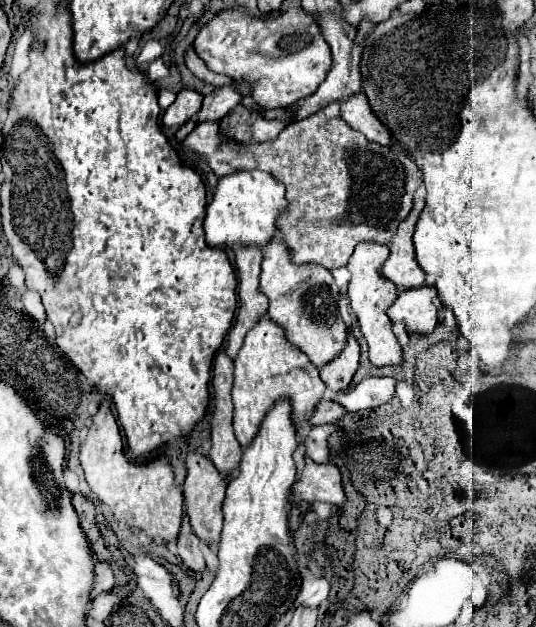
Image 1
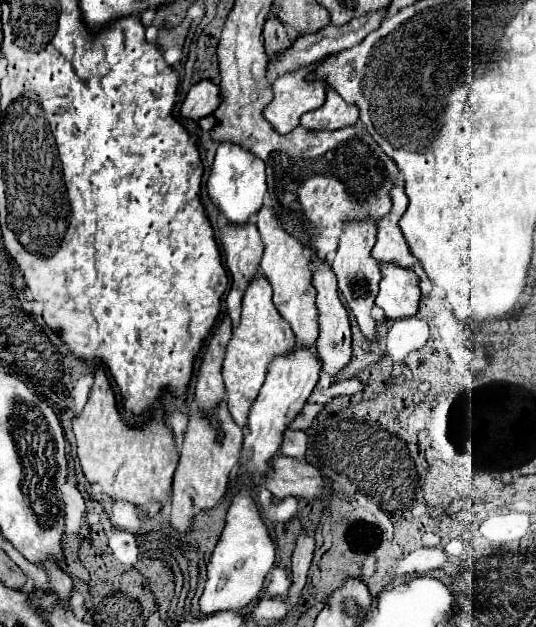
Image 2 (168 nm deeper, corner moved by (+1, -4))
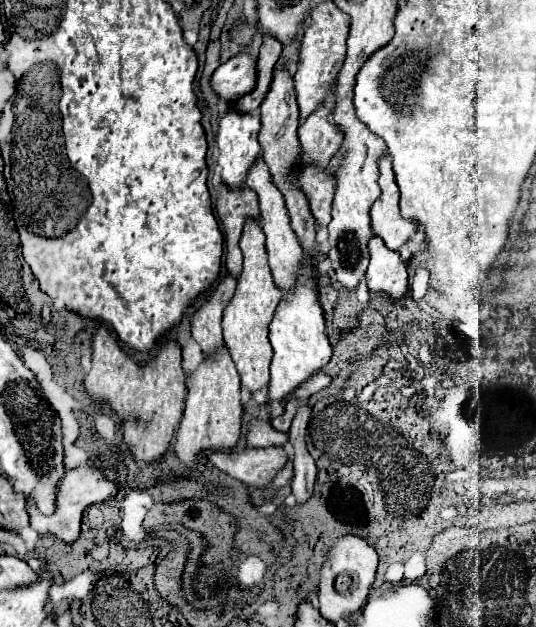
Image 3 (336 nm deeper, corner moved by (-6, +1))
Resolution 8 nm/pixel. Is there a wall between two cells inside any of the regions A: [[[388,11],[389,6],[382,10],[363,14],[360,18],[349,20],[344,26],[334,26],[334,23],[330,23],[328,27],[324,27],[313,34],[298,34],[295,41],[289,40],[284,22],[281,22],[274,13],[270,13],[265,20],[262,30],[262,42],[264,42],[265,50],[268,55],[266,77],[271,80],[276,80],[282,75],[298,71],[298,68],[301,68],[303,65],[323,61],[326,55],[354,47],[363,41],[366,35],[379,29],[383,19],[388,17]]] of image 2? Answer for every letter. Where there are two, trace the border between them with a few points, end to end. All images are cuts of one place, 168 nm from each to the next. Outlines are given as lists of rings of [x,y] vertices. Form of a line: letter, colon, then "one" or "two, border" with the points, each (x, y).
A: two, border (290, 41), (283, 50), (268, 56)

